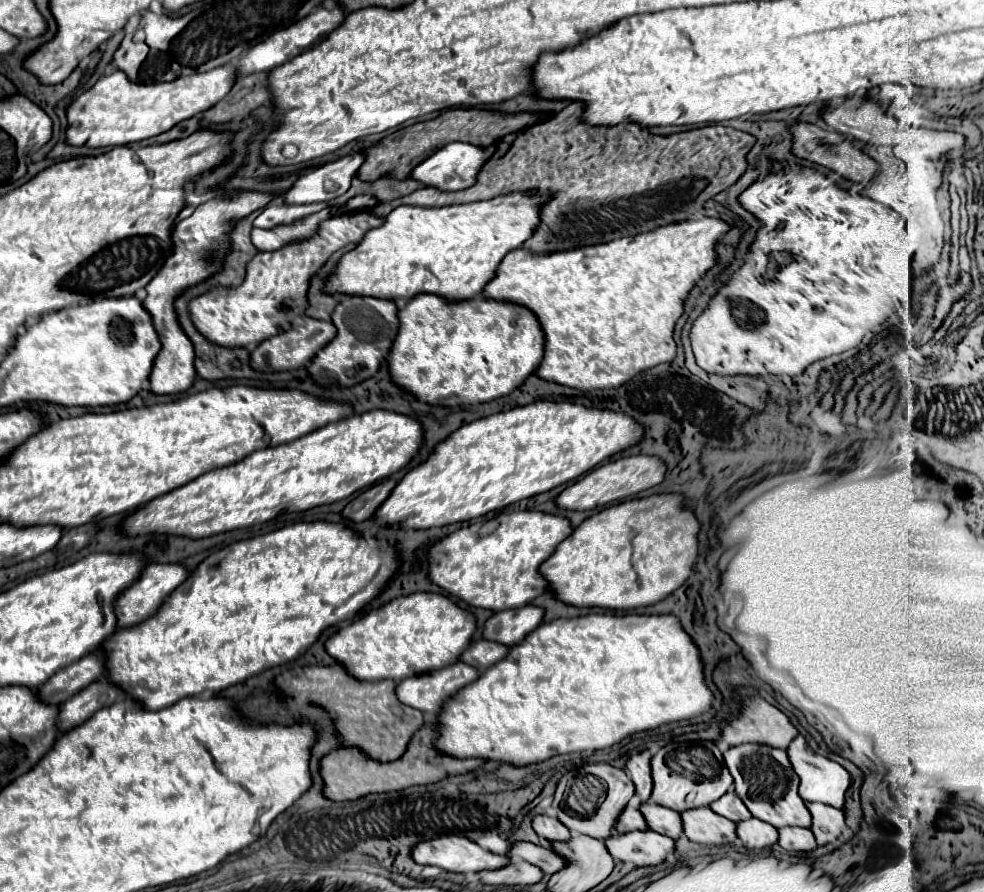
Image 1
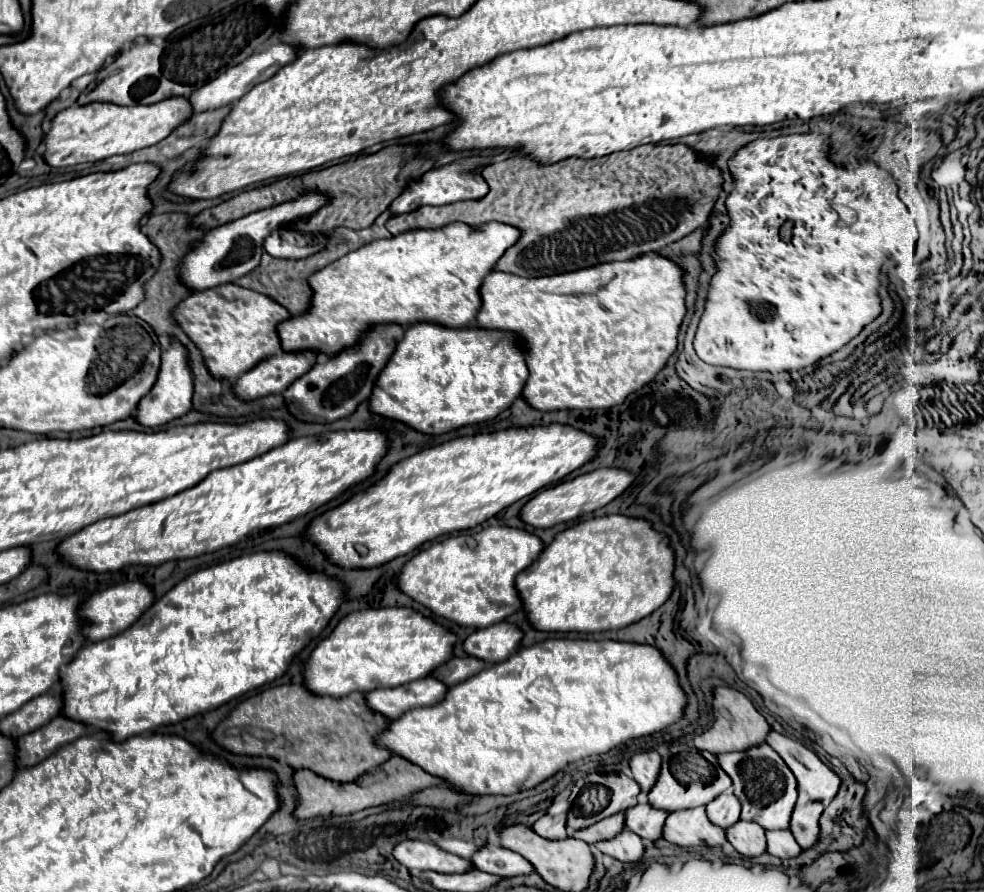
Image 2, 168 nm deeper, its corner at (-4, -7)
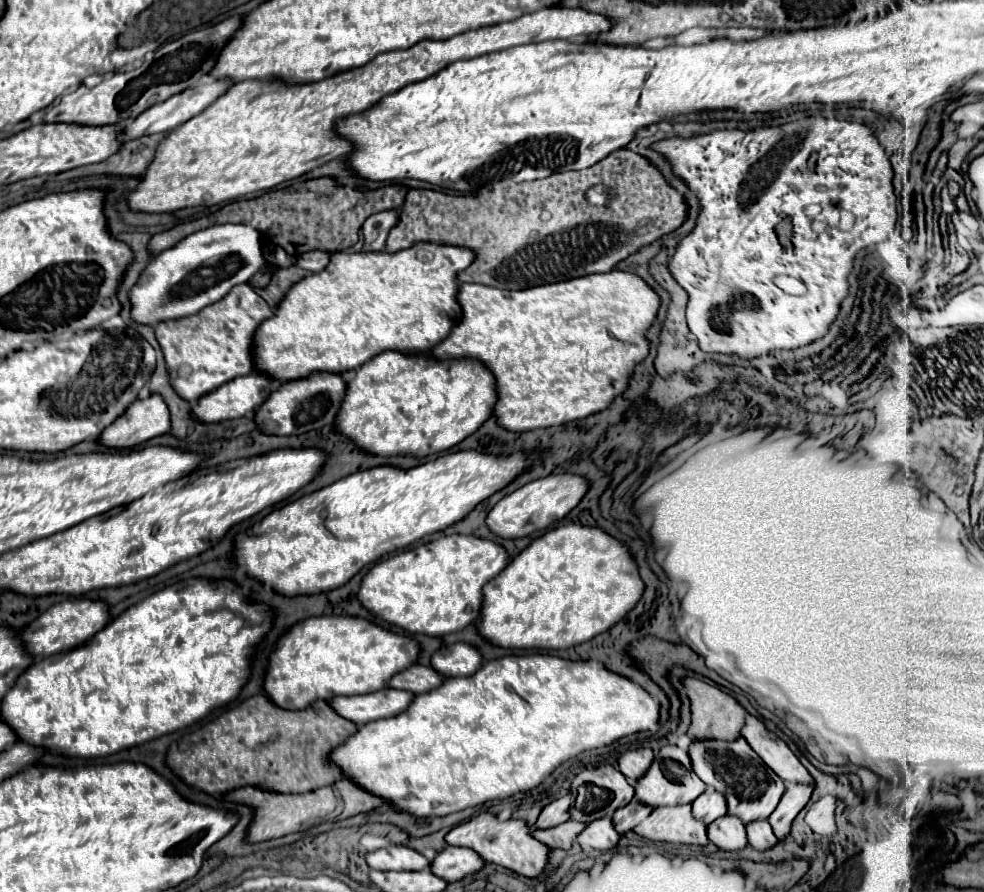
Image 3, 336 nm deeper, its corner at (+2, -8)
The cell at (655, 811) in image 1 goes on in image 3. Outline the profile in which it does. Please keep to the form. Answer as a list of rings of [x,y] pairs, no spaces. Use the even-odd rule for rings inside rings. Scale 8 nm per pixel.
[[[633,799],[629,805],[617,809],[617,813],[613,815],[613,825],[615,825],[617,833],[627,833],[627,831],[631,831],[637,823],[641,823],[651,811],[653,811],[653,807],[641,805],[637,799]]]

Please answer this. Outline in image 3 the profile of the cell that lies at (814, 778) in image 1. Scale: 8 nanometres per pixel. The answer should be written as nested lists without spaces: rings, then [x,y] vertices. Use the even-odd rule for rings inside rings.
[[[747,715],[747,721],[741,729],[741,737],[751,745],[753,751],[763,759],[763,763],[773,769],[783,781],[801,781],[813,783],[807,769],[799,763],[793,751],[781,741],[775,733],[771,733],[757,717]]]

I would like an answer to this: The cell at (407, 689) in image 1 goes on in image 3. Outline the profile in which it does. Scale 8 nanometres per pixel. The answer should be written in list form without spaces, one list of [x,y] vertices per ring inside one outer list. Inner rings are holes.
[[[381,689],[369,695],[353,695],[353,697],[333,697],[329,705],[337,715],[353,721],[355,725],[363,725],[377,719],[387,719],[407,709],[413,701],[413,695],[397,689]]]

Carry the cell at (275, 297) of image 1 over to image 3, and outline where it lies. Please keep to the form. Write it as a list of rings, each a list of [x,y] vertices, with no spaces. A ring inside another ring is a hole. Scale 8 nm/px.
[[[247,283],[231,289],[221,301],[177,321],[163,321],[155,327],[157,343],[163,351],[169,383],[175,393],[193,403],[201,395],[221,387],[223,383],[253,373],[251,339],[261,321],[273,315],[271,307]]]

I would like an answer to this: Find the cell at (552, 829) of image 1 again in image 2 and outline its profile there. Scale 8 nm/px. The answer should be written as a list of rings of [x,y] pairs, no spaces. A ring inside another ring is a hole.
[[[559,814],[559,816],[543,816],[539,818],[535,824],[533,824],[533,830],[547,838],[547,840],[563,840],[567,838],[567,828],[565,828],[565,816]]]

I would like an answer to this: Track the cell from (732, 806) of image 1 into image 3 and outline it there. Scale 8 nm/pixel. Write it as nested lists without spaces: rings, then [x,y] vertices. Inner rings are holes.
[[[711,787],[705,789],[705,793],[701,793],[701,797],[697,797],[693,803],[693,817],[701,819],[705,825],[709,825],[711,821],[723,817],[727,813],[727,801],[721,793],[713,791]]]

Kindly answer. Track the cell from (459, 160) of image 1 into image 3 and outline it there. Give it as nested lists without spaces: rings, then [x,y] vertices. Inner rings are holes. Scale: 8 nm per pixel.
[[[385,211],[379,215],[371,215],[363,225],[365,245],[361,251],[383,251],[389,229],[397,223],[397,211]]]

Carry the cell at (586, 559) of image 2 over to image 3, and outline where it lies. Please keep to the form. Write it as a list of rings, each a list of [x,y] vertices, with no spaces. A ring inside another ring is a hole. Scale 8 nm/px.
[[[561,525],[533,539],[509,565],[485,583],[477,633],[501,649],[569,649],[607,631],[643,593],[643,581],[627,547],[605,531]]]

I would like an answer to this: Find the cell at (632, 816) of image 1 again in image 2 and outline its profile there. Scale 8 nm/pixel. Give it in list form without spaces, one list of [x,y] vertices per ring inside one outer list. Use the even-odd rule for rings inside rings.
[[[615,814],[615,816],[607,818],[607,820],[601,820],[601,822],[589,826],[589,828],[583,828],[583,830],[575,832],[573,836],[575,836],[575,838],[581,838],[581,840],[585,840],[585,842],[589,842],[589,844],[601,842],[601,840],[611,840],[613,836],[617,836],[619,832],[625,830],[625,826],[623,826],[623,816],[625,816],[625,814]]]

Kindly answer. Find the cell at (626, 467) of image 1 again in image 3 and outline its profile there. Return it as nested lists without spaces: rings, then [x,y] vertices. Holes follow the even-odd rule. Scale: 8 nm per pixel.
[[[569,473],[549,475],[543,479],[531,481],[523,487],[519,487],[517,491],[509,493],[507,497],[503,497],[487,513],[485,525],[491,533],[495,533],[501,539],[519,539],[519,537],[527,537],[527,535],[535,533],[535,531],[545,531],[545,529],[549,529],[545,525],[551,525],[551,523],[563,519],[573,509],[573,505],[577,505],[583,499],[587,489],[589,489],[589,483],[583,477],[569,475]]]

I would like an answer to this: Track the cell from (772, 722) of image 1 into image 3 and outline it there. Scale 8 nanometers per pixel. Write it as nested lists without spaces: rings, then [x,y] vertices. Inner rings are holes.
[[[683,677],[681,683],[683,683],[683,687],[689,695],[689,701],[691,701],[693,721],[687,731],[689,737],[693,737],[693,739],[723,739],[723,741],[733,741],[739,737],[739,731],[745,725],[747,711],[731,695],[727,695],[719,687],[699,681],[695,677]]]

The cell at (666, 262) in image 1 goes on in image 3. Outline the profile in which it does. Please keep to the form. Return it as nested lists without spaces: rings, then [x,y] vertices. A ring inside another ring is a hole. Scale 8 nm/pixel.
[[[623,271],[577,277],[525,291],[501,291],[463,283],[457,293],[457,303],[463,309],[461,323],[457,323],[451,333],[429,351],[429,355],[443,361],[463,357],[481,361],[493,373],[497,385],[493,417],[499,427],[513,433],[563,425],[607,409],[609,403],[625,391],[635,363],[647,357],[649,343],[645,331],[659,309],[655,291],[637,275]]]

